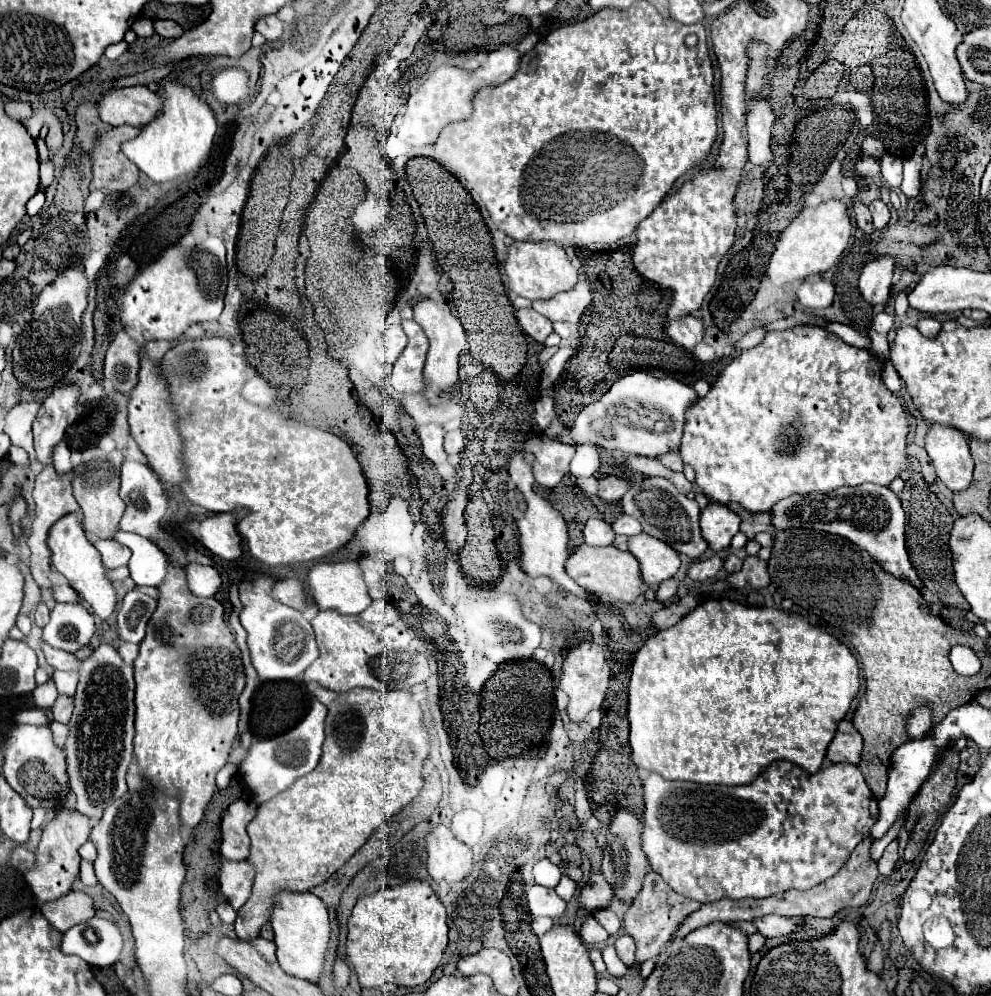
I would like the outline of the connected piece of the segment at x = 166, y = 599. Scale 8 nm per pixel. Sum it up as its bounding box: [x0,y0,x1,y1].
[135,559,245,829]

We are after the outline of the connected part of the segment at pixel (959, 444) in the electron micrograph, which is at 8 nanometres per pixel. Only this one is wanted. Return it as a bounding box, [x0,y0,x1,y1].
[925,423,973,491]

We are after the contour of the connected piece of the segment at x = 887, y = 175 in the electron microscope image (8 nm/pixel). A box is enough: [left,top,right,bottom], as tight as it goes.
[881,153,903,187]

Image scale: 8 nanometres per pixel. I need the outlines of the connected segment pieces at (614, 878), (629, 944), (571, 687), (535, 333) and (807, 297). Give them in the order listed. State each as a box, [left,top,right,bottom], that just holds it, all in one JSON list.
[[601,809,647,903],[615,933,635,965],[559,641,609,719],[517,309,553,341],[797,279,835,311]]

